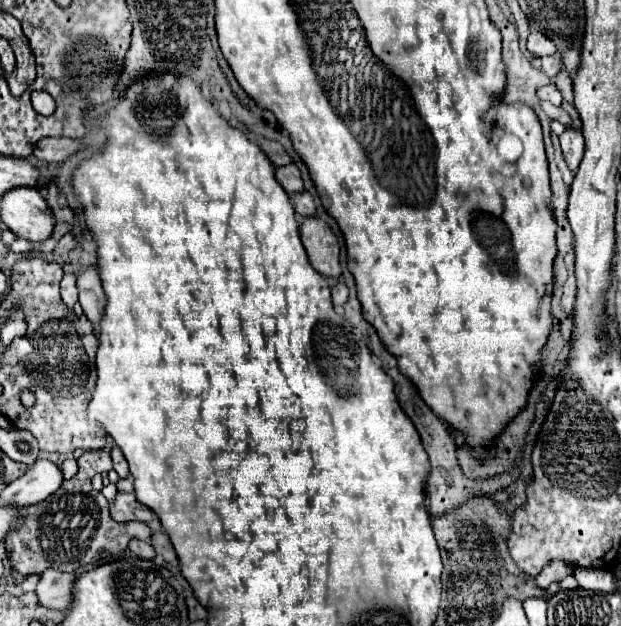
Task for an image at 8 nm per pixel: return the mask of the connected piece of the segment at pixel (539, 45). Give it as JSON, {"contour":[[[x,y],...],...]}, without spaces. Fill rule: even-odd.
{"contour":[[[532,32],[532,34],[528,36],[526,48],[528,48],[530,54],[534,54],[534,56],[538,56],[538,58],[544,58],[544,56],[550,56],[550,54],[556,52],[554,44],[552,44],[542,32]]]}

